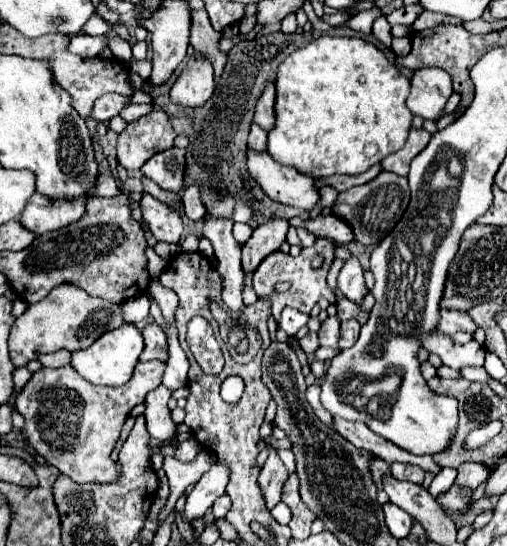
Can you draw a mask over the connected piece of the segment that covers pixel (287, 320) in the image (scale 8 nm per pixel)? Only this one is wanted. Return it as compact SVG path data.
M285 308L283 314L281 314L281 322L279 322L279 328L287 332L287 336L295 336L299 332L301 326L305 326L309 320L309 316L301 314L299 310L295 308Z

